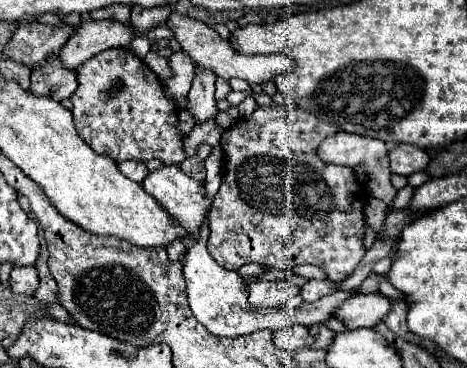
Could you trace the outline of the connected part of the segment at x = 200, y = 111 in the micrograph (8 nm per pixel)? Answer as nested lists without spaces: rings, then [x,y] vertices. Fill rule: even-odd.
[[[200,67],[196,69],[196,77],[188,93],[188,111],[198,125],[216,119],[220,113],[214,99],[214,81],[216,81],[216,75],[212,71],[206,71]]]

